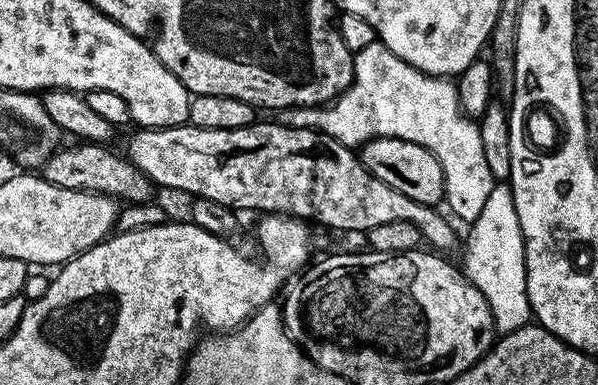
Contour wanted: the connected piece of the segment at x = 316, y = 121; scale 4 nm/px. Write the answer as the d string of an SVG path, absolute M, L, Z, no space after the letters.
M379 41L372 42L355 53L353 84L333 102L327 106L295 106L292 110L281 111L280 121L284 126L320 130L351 148L360 148L374 138L408 140L412 144L428 148L428 152L432 152L432 156L440 160L440 168L446 177L444 202L445 205L450 205L449 213L459 223L472 223L476 216L480 216L480 212L484 212L484 204L488 204L488 195L496 185L492 171L488 168L487 157L484 156L481 128L475 119L463 114L457 85L451 79L425 74L422 70L408 65Z

